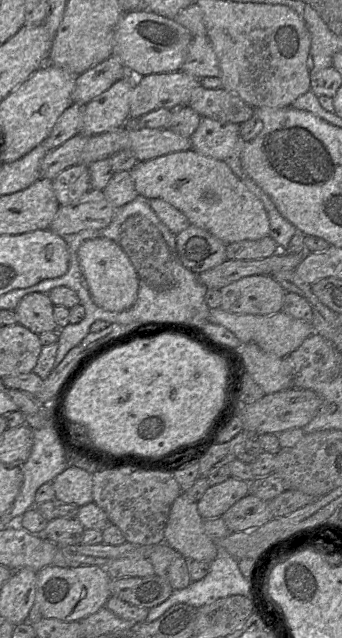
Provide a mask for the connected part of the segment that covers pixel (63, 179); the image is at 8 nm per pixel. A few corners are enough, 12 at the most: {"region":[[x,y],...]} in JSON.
{"region":[[76,164],[53,179],[60,205],[91,189],[89,165]]}

